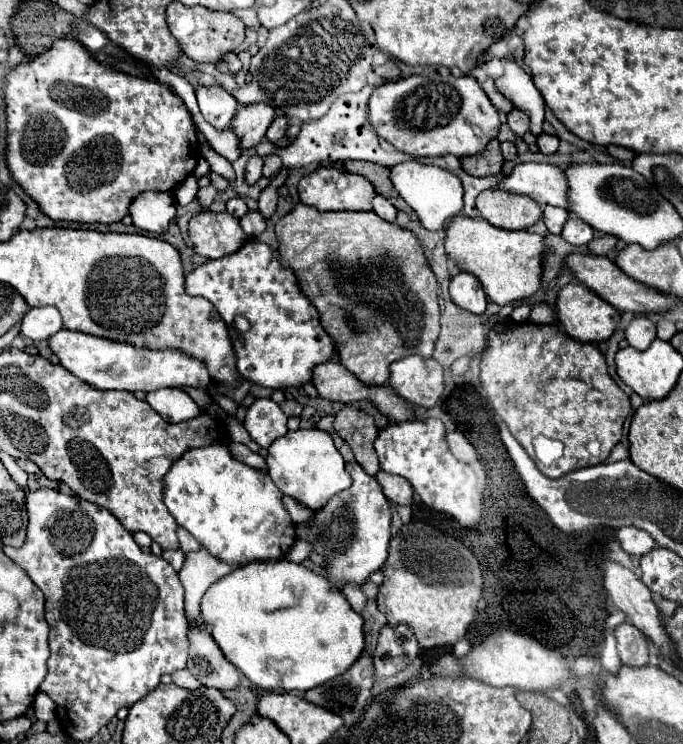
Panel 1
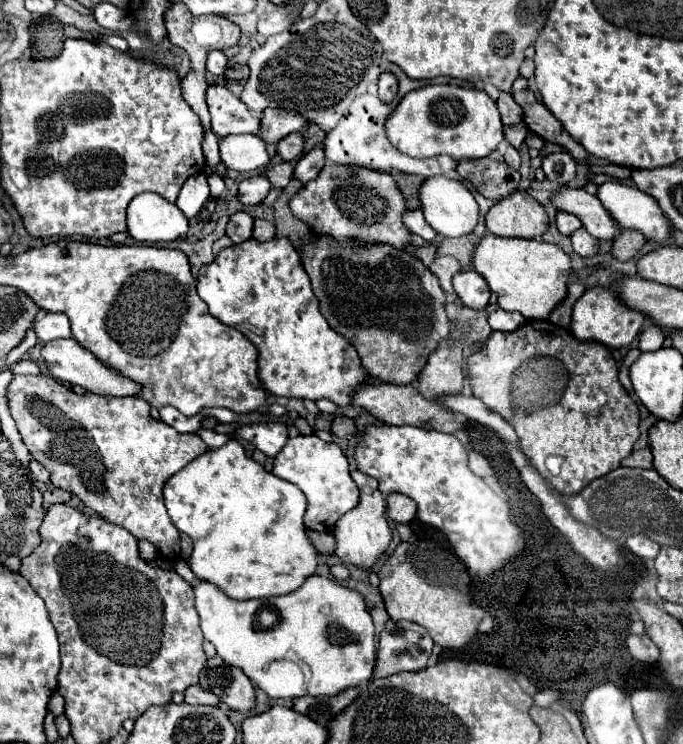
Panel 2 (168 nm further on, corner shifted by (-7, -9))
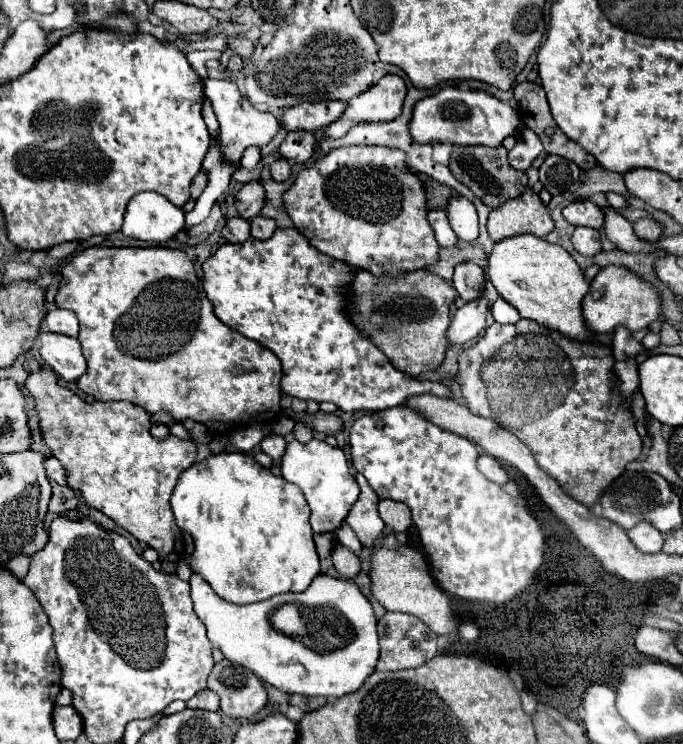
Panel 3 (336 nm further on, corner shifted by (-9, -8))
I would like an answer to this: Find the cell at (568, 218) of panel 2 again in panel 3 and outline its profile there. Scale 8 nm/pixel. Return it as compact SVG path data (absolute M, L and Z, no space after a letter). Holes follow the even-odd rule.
M575 200L567 208L563 208L563 216L575 224L575 226L589 226L589 228L601 228L605 222L605 214L601 206L589 202L589 200Z

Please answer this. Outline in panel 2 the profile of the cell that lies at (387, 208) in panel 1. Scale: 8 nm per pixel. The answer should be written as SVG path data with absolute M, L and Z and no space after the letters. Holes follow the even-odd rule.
M421 209L405 211L405 213L401 215L401 219L403 219L403 225L405 225L411 233L423 237L425 241L433 241L433 239L437 237L437 233L425 223L425 217L423 217L423 211L421 211Z

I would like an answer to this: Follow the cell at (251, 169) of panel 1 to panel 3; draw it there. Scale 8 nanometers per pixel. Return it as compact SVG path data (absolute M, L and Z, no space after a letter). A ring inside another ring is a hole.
M247 182L235 196L235 208L237 214L243 220L255 218L265 204L265 190L259 182Z

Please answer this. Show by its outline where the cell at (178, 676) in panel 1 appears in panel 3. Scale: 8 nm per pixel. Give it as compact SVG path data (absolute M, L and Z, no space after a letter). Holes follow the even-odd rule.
M203 690L203 692L195 694L191 700L187 700L187 708L217 712L219 710L219 696L215 692L211 692L211 690Z

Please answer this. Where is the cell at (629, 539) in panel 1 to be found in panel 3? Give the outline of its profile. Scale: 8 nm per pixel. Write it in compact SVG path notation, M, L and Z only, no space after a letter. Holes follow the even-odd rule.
M647 520L633 526L627 534L631 534L631 542L635 542L643 552L659 552L663 546L663 534Z

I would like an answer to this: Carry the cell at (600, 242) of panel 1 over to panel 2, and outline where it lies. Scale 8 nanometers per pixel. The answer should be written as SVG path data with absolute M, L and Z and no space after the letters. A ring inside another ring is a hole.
M619 231L617 237L613 239L611 255L613 255L617 261L627 261L627 259L631 259L643 245L645 245L645 237L641 237L639 231Z

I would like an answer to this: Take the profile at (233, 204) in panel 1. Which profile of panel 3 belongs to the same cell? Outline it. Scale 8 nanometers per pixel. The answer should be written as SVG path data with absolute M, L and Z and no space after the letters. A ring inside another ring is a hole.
M235 216L235 218L229 218L225 228L223 228L223 238L231 244L239 244L239 242L245 242L251 238L249 234L249 222Z

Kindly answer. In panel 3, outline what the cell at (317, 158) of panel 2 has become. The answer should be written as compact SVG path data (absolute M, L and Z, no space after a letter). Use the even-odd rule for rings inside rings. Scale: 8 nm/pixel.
M387 74L377 84L349 100L349 106L343 116L331 126L327 126L325 134L331 138L339 138L345 136L359 122L395 120L401 116L405 94L405 82L395 74Z

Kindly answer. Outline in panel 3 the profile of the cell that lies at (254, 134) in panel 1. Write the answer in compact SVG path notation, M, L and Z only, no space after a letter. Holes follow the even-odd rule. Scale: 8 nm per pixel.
M341 100L303 102L303 104L297 104L283 112L281 124L287 132L293 132L293 130L315 132L315 130L323 130L325 126L335 122L335 118L339 118L345 112L345 108L347 108L347 104Z

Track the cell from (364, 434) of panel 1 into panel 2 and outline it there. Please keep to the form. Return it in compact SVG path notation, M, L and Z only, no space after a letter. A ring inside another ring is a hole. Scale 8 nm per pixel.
M335 417L333 423L331 423L331 431L333 431L337 437L343 437L343 439L355 437L355 435L359 433L355 421L349 419L349 417Z

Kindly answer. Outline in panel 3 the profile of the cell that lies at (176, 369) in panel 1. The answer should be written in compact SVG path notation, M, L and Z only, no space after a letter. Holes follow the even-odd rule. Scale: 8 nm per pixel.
M41 332L41 358L65 380L77 380L85 370L85 358L81 354L81 344L77 338Z

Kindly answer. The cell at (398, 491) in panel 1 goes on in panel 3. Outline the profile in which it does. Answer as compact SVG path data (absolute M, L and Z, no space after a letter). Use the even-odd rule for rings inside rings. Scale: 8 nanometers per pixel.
M379 500L381 520L395 532L405 532L411 526L411 514L407 506L395 500Z

